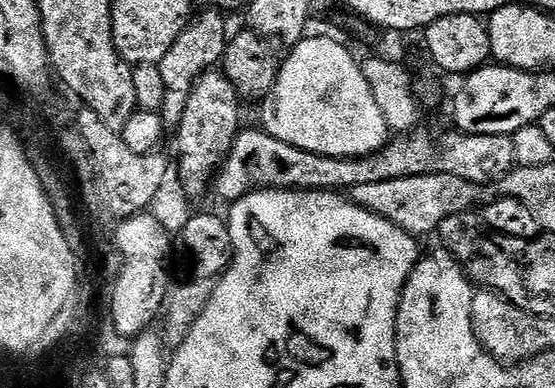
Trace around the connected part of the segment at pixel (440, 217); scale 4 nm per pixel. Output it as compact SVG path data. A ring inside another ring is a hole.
M422 174L394 178L377 184L361 184L349 192L349 198L361 208L373 212L378 218L389 220L406 234L422 236L434 235L449 216L474 211L484 201L483 194L484 187L461 180L452 174Z

